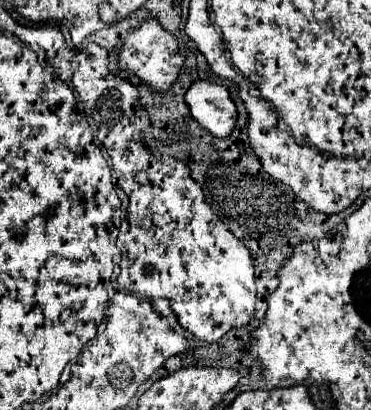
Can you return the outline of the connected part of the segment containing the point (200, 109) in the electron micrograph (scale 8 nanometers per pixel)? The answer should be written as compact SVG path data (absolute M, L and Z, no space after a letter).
M195 81L191 85L191 89L187 91L187 95L185 95L185 101L187 101L189 109L191 109L193 119L203 129L207 129L211 135L215 135L215 137L229 137L231 131L235 129L237 107L235 107L233 99L229 97L229 89L227 87L217 85L217 83L211 83L211 81Z

